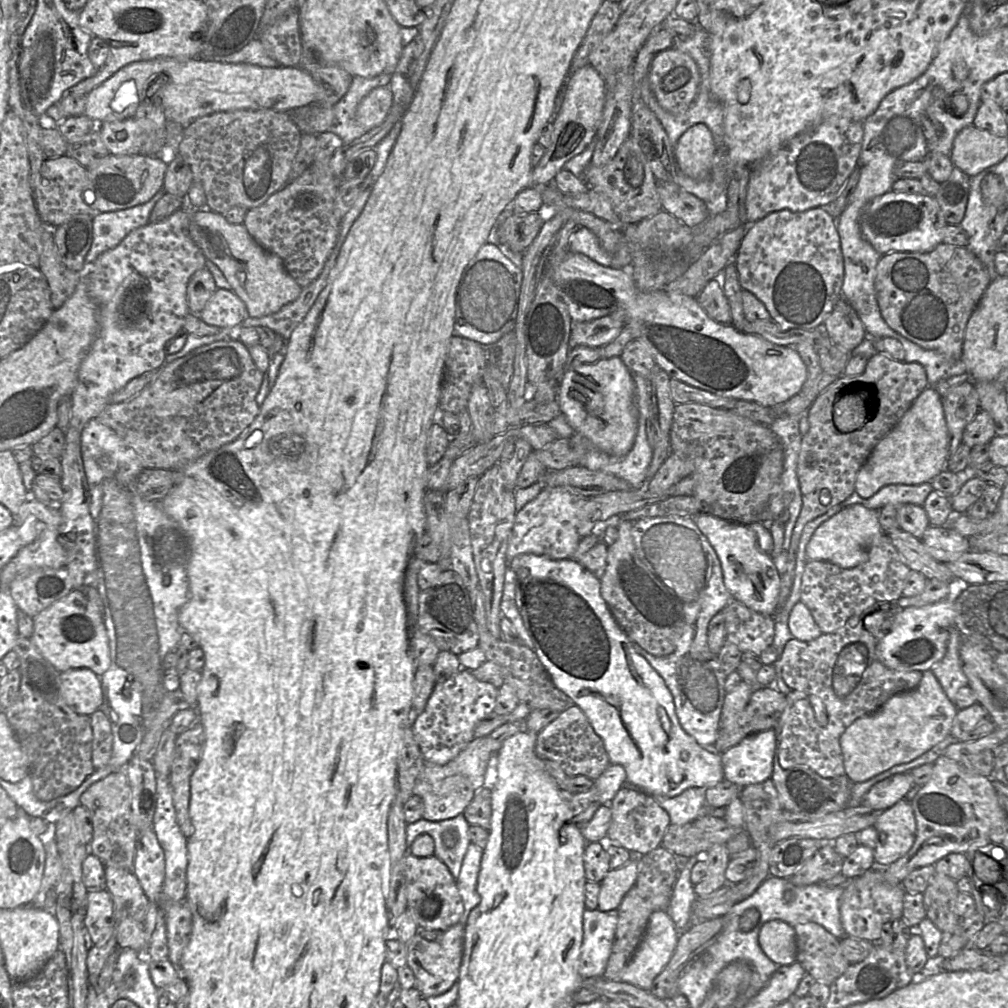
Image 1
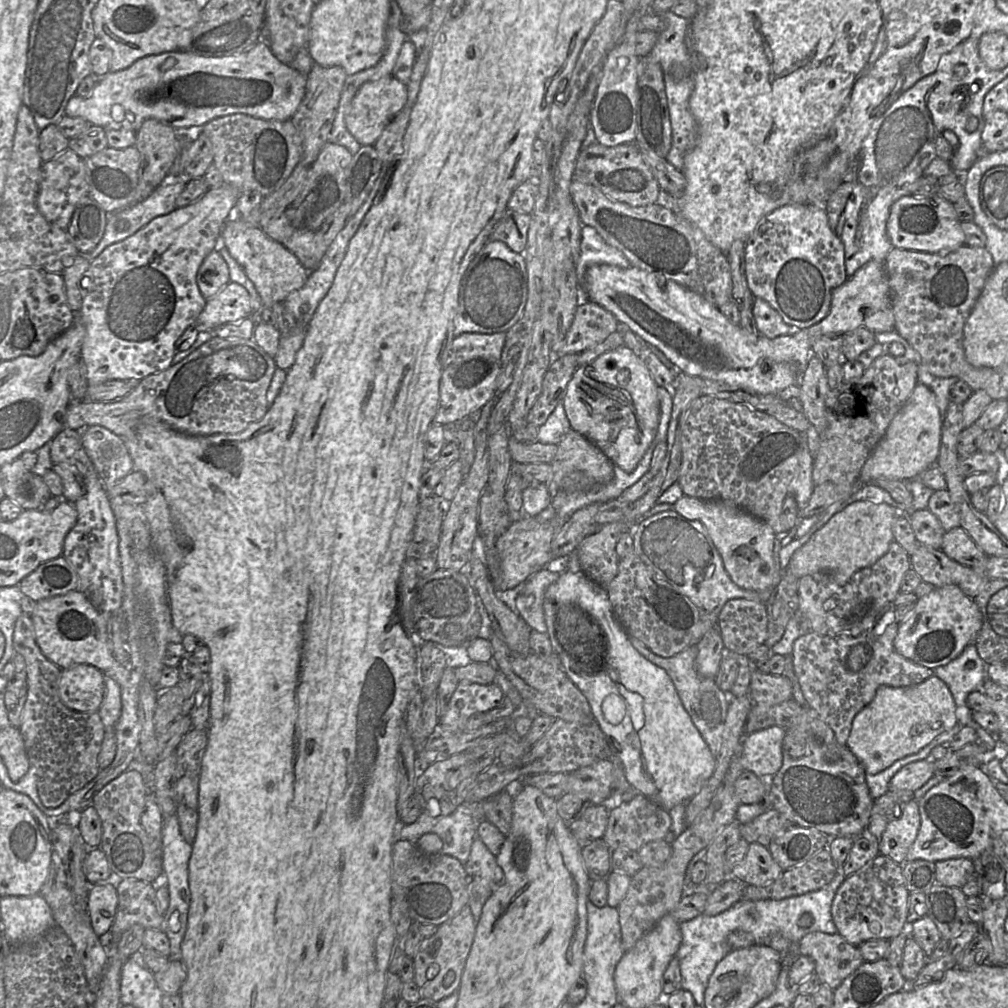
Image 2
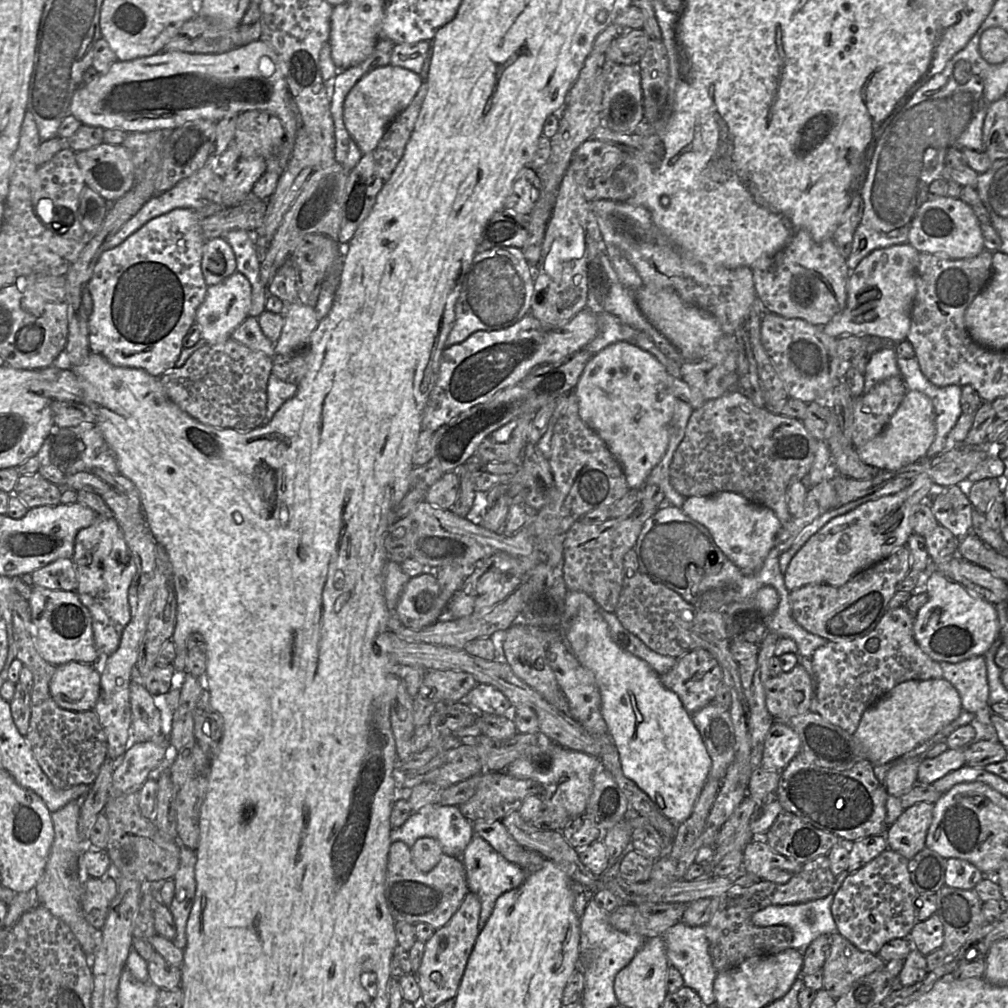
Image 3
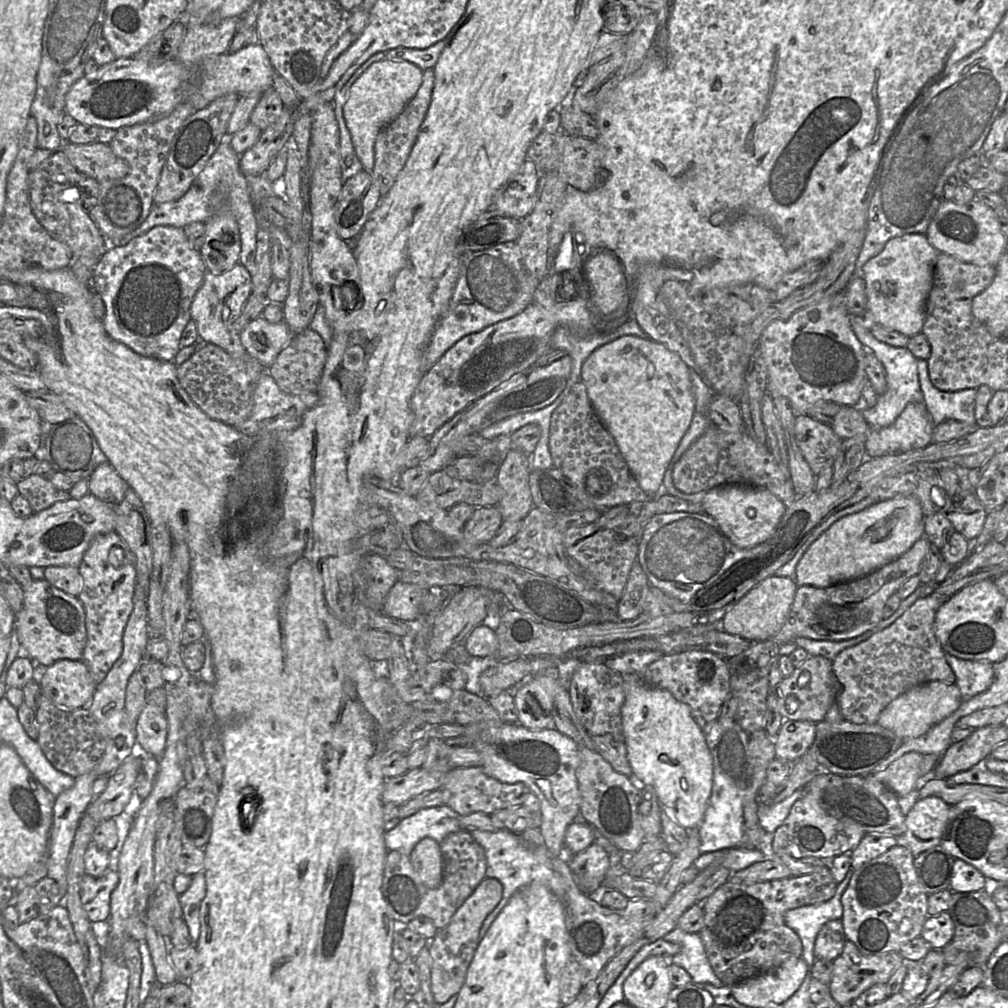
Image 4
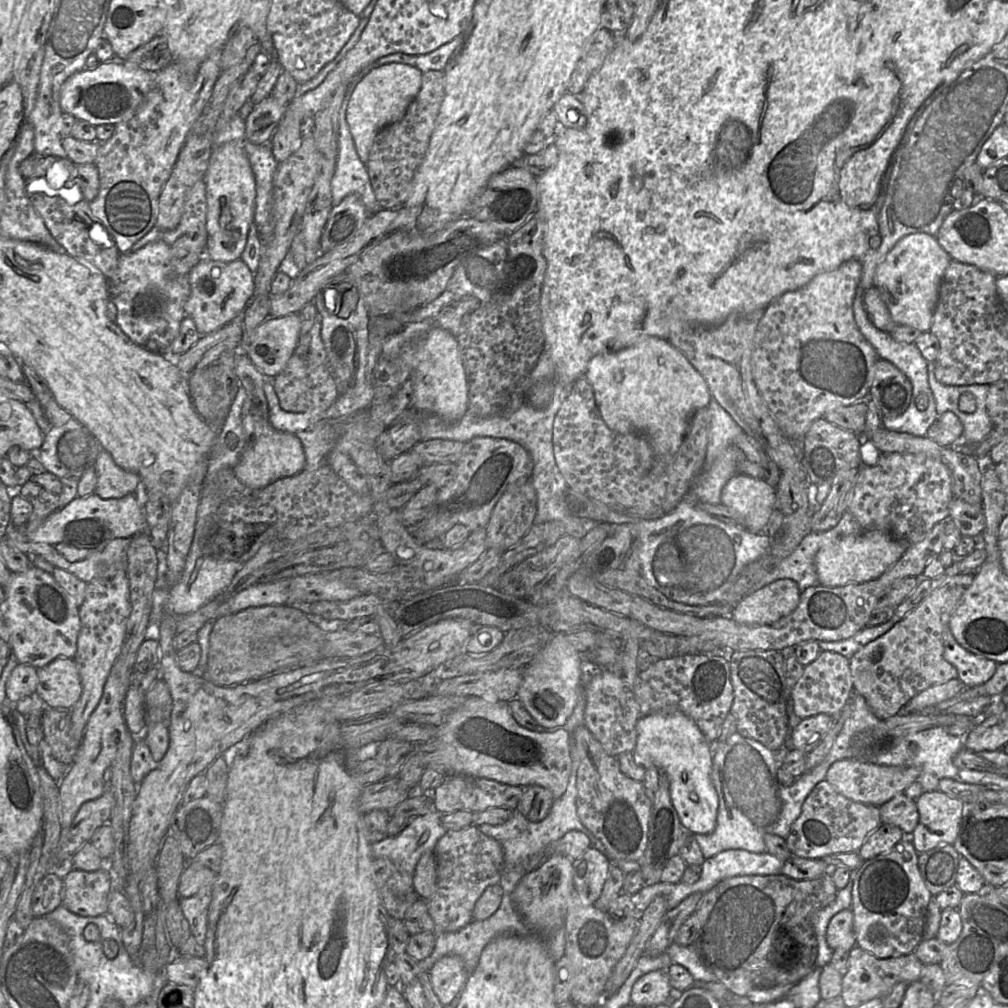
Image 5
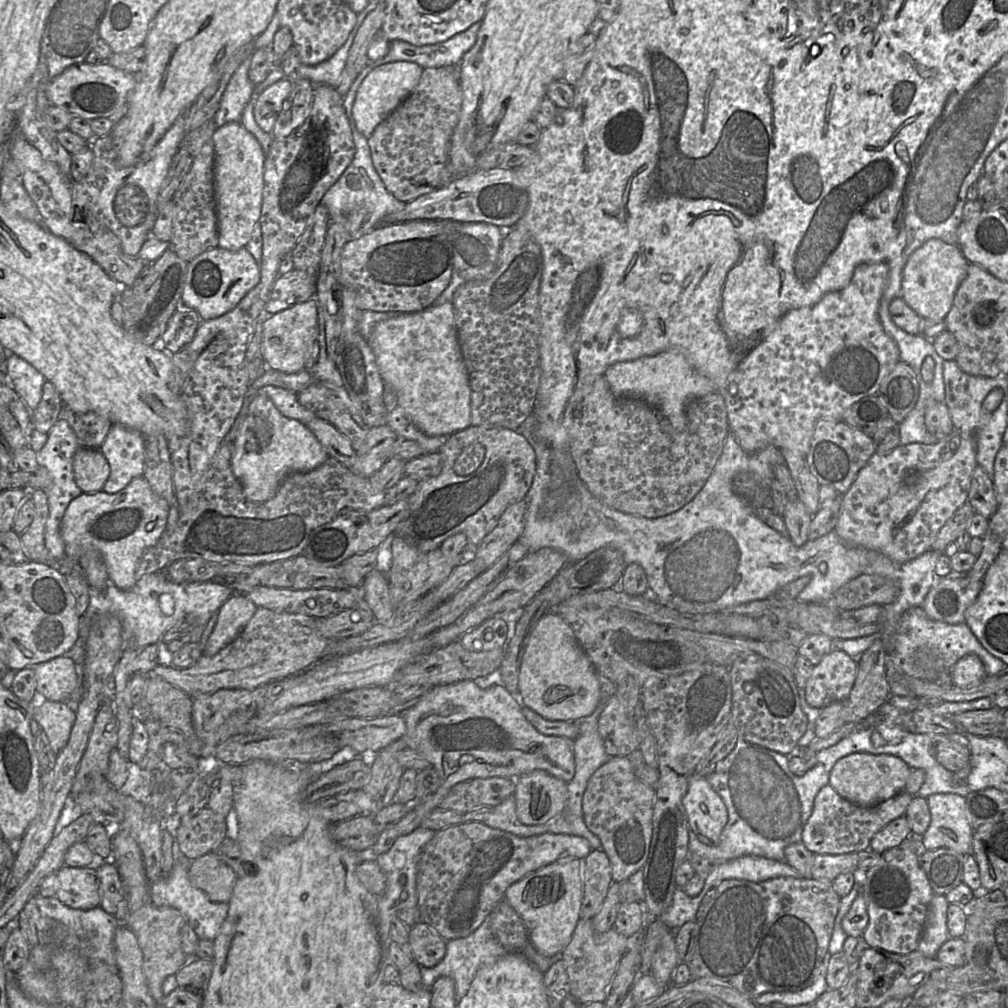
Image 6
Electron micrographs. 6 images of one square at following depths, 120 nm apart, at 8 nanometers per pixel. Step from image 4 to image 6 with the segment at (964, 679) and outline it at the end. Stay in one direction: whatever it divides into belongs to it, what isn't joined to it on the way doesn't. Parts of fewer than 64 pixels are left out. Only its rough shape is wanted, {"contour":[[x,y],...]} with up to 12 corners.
{"contour":[[903,613],[892,654],[905,674],[943,683],[963,656],[986,676],[1007,665],[966,623]]}

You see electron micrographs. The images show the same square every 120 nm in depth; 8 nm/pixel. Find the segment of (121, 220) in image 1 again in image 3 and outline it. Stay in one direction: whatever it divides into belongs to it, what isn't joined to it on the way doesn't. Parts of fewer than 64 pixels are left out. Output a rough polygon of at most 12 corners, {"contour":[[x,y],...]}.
{"contour":[[215,157],[154,195],[118,230],[106,250],[148,221],[176,208],[202,209],[216,174]]}

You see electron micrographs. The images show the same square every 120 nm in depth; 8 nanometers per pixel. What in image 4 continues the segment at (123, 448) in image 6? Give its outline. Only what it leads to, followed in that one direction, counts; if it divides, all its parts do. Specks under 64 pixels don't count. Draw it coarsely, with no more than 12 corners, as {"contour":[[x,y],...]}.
{"contour":[[110,463],[88,479],[96,498],[119,505],[129,485]]}

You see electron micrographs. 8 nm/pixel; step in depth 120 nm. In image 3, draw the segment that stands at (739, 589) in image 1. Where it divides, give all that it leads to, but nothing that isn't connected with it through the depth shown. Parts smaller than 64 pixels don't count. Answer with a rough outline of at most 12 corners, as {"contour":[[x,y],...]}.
{"contour":[[729,491],[687,497],[745,575],[760,570],[782,525],[770,508]]}

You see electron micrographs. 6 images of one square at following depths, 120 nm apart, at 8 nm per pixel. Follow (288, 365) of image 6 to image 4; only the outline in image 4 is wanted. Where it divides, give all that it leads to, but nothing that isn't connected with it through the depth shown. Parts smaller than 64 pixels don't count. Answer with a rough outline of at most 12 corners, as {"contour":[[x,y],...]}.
{"contour":[[260,316],[240,332],[246,352],[269,367],[293,336]]}

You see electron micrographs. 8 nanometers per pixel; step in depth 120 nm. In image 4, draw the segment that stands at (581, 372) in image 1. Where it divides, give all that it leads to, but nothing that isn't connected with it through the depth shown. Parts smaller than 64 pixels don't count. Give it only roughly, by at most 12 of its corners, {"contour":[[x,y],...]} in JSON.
{"contour":[[625,335],[581,380],[652,496],[696,412],[691,369]]}

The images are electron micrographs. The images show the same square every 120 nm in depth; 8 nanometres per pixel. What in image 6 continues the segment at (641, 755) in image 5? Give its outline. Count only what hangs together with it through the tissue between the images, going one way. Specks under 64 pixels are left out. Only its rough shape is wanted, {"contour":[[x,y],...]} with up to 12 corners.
{"contour":[[693,773],[683,797],[689,828],[716,844],[727,808]]}

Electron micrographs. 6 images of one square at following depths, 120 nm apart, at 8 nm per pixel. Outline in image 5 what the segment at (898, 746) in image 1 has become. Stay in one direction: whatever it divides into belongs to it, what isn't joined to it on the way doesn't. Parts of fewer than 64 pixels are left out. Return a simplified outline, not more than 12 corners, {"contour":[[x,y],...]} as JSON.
{"contour":[[959,678],[933,685],[911,698],[898,714],[921,712],[956,697]]}

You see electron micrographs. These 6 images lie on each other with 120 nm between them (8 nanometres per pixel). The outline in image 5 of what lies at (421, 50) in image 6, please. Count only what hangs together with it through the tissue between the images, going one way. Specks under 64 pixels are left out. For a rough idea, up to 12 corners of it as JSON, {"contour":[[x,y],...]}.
{"contour":[[462,36],[426,54],[391,53],[370,65],[412,65],[422,73],[444,70]]}

